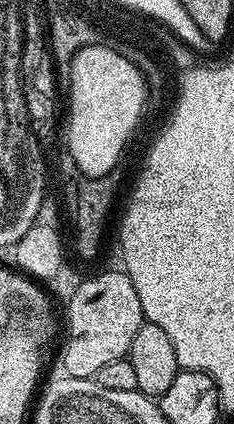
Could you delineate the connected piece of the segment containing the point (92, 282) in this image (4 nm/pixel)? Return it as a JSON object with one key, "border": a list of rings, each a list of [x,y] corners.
{"border":[[[123,270],[104,271],[76,287],[68,303],[68,340],[64,343],[64,371],[69,379],[90,379],[110,361],[127,356],[134,336],[145,323],[142,301]]]}

